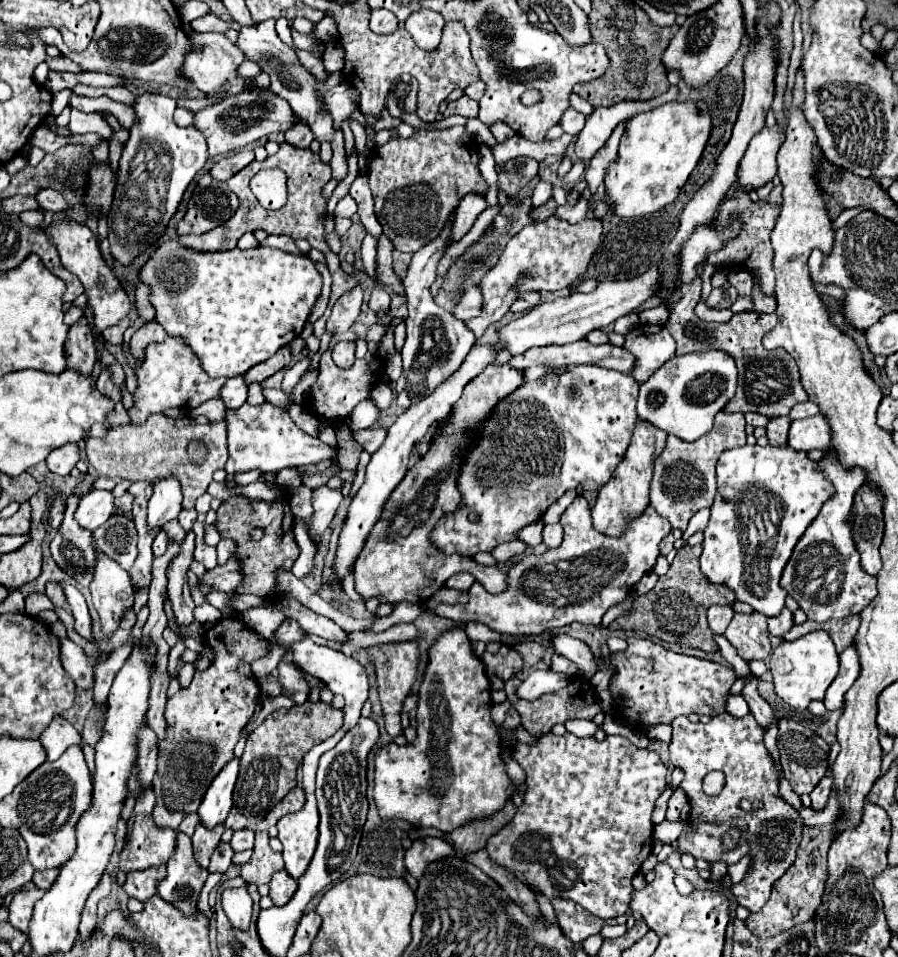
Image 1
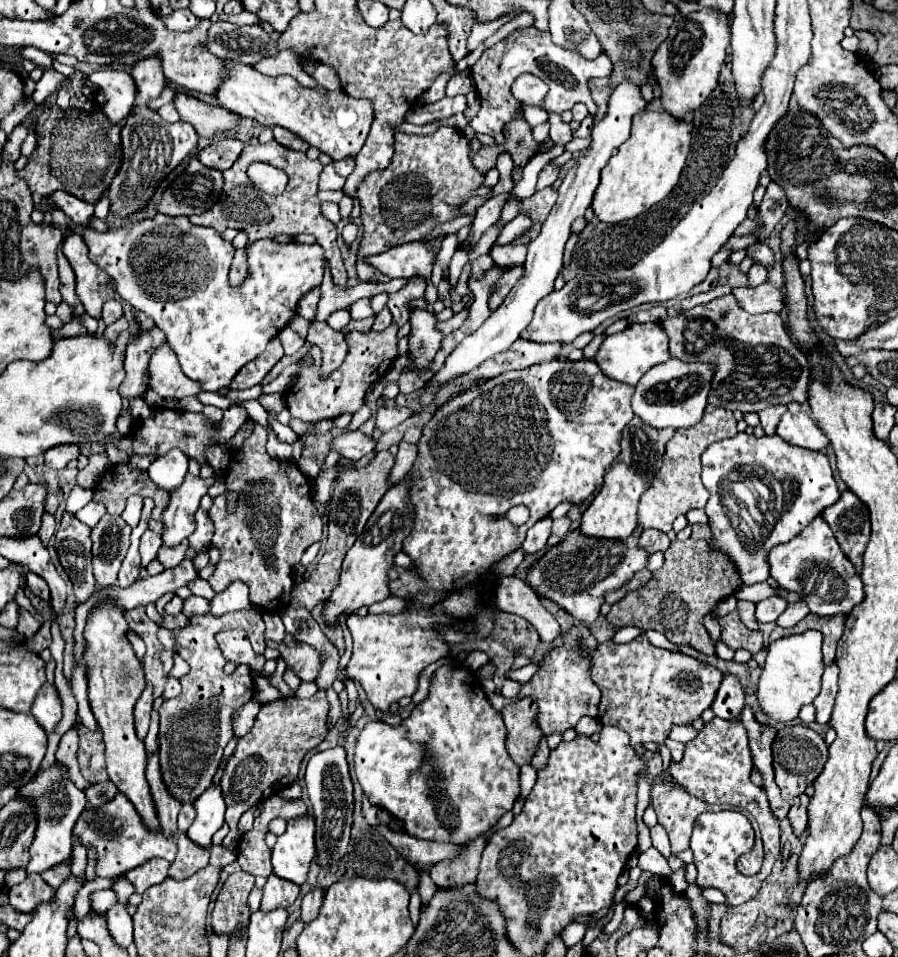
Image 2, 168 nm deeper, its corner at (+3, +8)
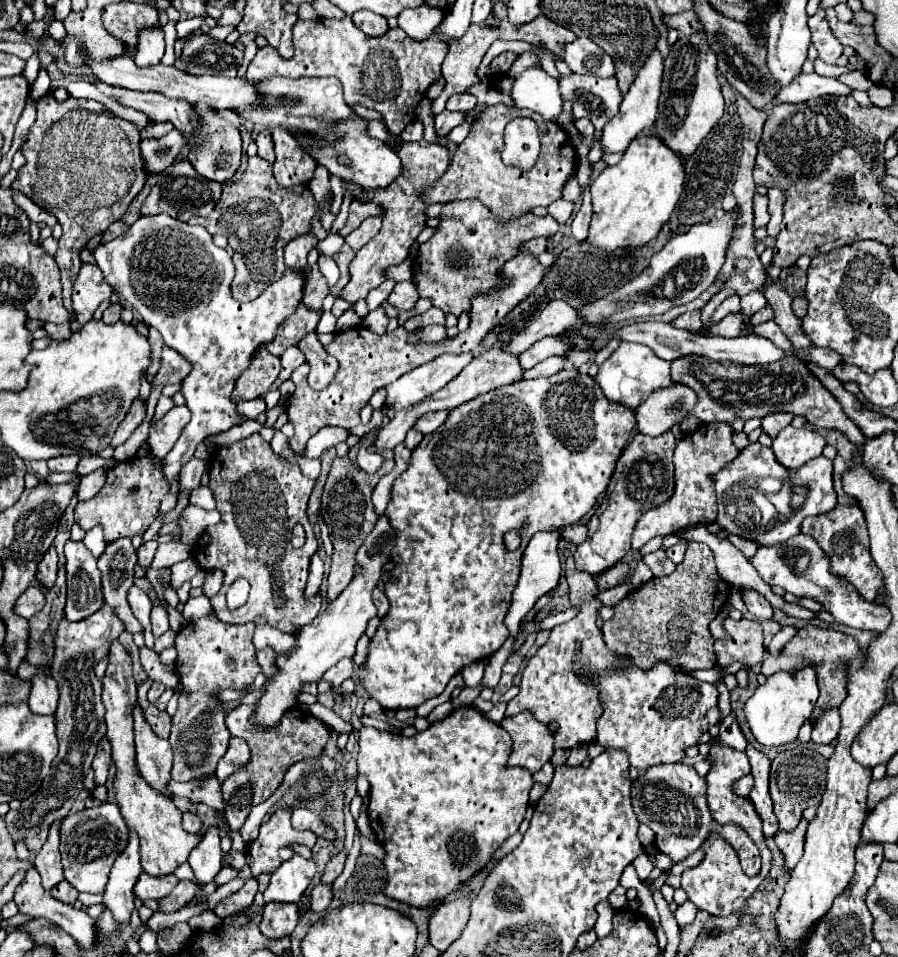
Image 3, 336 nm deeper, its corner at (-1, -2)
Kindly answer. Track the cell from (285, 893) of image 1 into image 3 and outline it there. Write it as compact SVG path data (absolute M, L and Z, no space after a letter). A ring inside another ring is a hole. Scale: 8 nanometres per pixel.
M267 903L261 919L261 933L267 937L291 935L297 925L299 913L295 903Z

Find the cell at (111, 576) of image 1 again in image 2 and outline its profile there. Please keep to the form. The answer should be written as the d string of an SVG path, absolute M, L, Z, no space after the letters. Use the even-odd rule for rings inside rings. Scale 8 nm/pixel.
M111 603L97 605L89 615L85 639L87 651L83 655L83 663L87 665L89 675L89 705L99 723L99 729L103 731L109 779L115 783L117 791L135 805L137 813L141 813L141 821L145 821L149 829L161 829L157 809L153 807L153 797L145 779L145 745L135 735L133 725L133 707L145 687L145 677L127 639L127 621L123 617L123 611Z

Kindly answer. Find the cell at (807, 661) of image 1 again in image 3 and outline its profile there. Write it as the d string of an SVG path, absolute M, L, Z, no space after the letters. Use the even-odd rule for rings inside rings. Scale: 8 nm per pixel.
M805 665L801 669L791 671L779 671L767 677L767 683L759 685L753 693L753 697L745 703L745 715L747 723L755 735L755 739L761 745L773 747L773 745L785 745L793 743L797 739L797 733L805 721L809 721L815 703L819 697L817 689L817 671L815 665Z

